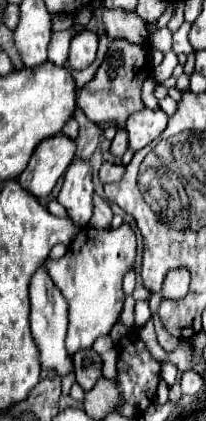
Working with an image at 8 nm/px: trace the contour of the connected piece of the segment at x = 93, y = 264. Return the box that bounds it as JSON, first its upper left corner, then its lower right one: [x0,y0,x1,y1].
[47,224,137,354]

